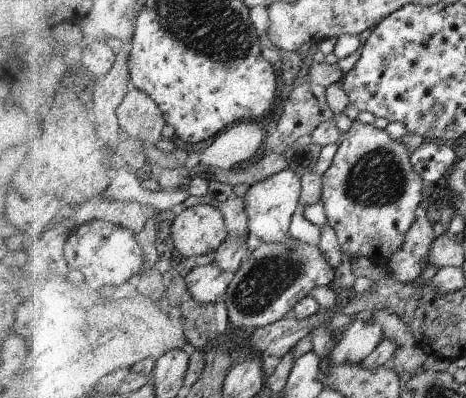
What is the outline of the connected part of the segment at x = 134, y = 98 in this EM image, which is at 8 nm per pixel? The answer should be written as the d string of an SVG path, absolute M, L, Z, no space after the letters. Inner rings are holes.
M133 87L119 107L118 117L126 136L147 142L163 138L163 128L168 124L162 106L136 87Z

